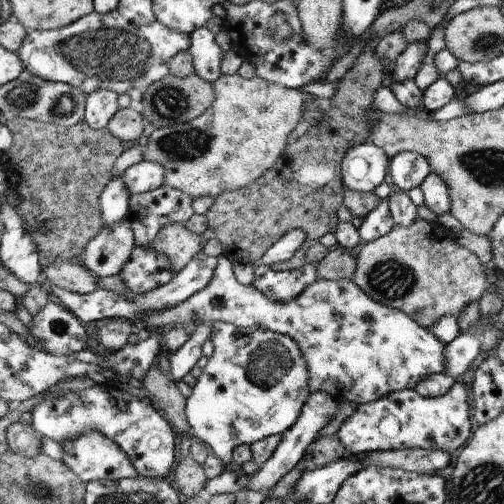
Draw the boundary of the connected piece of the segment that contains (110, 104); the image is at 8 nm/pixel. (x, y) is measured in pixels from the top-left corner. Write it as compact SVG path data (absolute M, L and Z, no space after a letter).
M98 89L88 95L85 101L84 120L94 129L101 129L109 124L109 120L118 110L118 93L108 89Z

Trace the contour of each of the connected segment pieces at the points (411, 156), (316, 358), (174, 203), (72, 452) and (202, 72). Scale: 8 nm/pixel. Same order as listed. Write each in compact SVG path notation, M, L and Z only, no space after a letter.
M402 151L389 161L388 180L408 193L420 186L431 171L430 163L421 154Z
M221 254L217 257L217 268L212 280L202 290L176 306L145 314L138 324L144 322L151 331L156 327L158 331L165 331L183 323L224 321L239 327L262 327L290 335L290 338L299 344L307 360L310 393L317 390L326 391L336 401L352 400L359 405L377 401L396 391L413 389L420 380L431 374L445 374L443 350L446 345L442 340L438 340L428 329L421 327L402 311L384 306L370 298L353 279L327 281L319 278L294 301L281 303L266 298L265 294L252 285L238 282L232 267L233 263Z
M163 184L157 189L132 194L126 216L132 227L135 244L150 247L167 224L184 223L193 216L193 198L184 191Z
M89 430L88 432L83 432L77 437L62 441L61 447L64 451L62 462L67 467L70 467L70 470L73 470L74 474L77 474L86 484L98 479L117 481L140 476L137 467L133 465L125 450L122 450L122 447L117 442L114 442L114 439L107 437L102 431Z
M206 27L189 34L188 52L193 56L194 74L206 82L213 83L222 76L220 63L224 52L216 44L212 31Z

